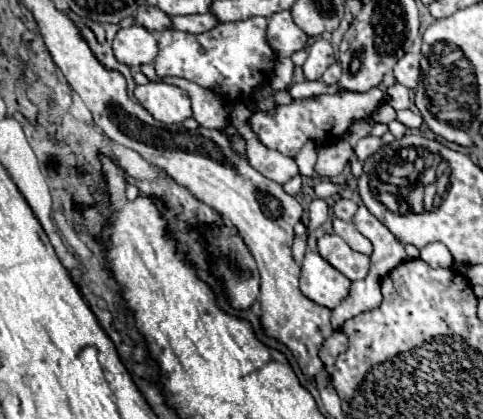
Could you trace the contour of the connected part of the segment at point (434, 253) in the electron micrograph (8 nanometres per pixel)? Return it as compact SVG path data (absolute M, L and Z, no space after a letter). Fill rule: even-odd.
M428 243L420 249L420 259L430 267L450 267L450 251L442 243Z

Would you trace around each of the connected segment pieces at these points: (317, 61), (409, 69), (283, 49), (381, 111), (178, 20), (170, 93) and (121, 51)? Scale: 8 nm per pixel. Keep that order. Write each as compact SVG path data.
M318 39L310 45L310 51L308 51L308 59L306 63L302 65L304 69L304 77L306 81L316 81L322 77L322 73L334 63L334 51L332 51L332 45L326 41L326 39Z
M406 53L394 67L394 77L398 83L402 83L408 89L414 89L418 85L420 79L420 63L418 63L418 55L414 53Z
M280 11L280 13L274 13L274 15L268 19L268 43L270 43L272 51L274 51L278 57L290 57L294 51L306 47L308 35L306 35L300 27L296 27L296 23L292 21L290 11Z
M382 103L382 105L372 113L372 119L374 119L376 123L390 123L390 121L396 119L396 111L392 109L392 105Z
M204 13L204 15L178 15L172 17L172 27L178 31L186 31L186 33L204 33L210 31L212 27L218 25L216 17L212 13Z
M136 85L134 95L138 103L160 123L183 123L184 119L192 117L190 95L176 85Z
M142 25L120 29L114 37L112 47L114 47L116 59L128 67L152 63L158 55L156 37Z

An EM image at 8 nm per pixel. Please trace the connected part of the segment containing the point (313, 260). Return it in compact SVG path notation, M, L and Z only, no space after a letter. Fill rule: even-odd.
M306 251L300 265L300 291L318 305L334 309L350 289L350 281L334 269L320 253Z

